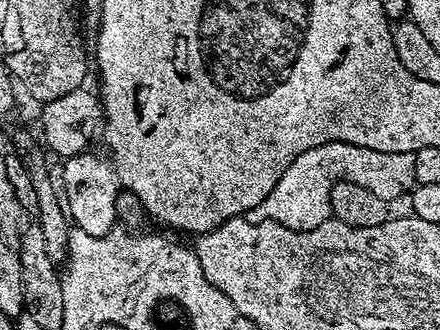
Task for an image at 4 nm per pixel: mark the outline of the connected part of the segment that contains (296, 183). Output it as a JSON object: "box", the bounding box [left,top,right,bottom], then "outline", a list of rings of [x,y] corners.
{"box":[246,141,418,233],"outline":[[[335,141],[325,143],[322,147],[310,147],[310,151],[302,151],[286,171],[282,171],[282,179],[278,179],[278,187],[246,214],[250,223],[273,221],[282,227],[293,229],[299,233],[318,227],[318,223],[326,223],[332,217],[330,207],[330,191],[340,181],[356,183],[358,187],[366,187],[378,195],[378,199],[389,203],[395,197],[411,194],[418,182],[414,171],[414,153],[386,153],[370,151],[366,147],[358,147],[350,143]]]}

